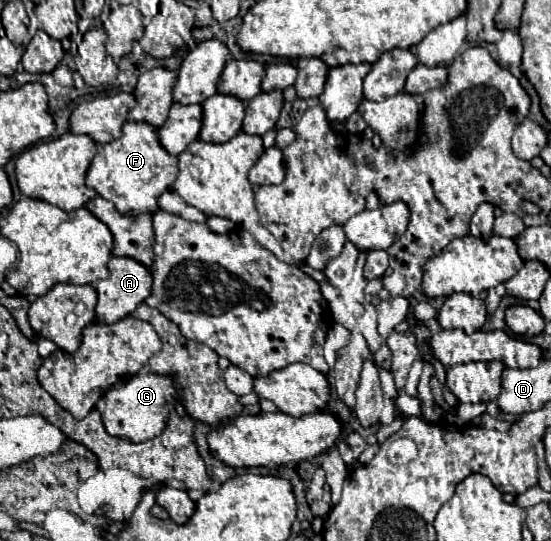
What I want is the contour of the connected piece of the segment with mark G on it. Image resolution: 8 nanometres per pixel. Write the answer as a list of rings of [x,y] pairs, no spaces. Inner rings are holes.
[[[139,373],[123,383],[117,383],[115,387],[109,387],[103,393],[103,401],[107,405],[105,411],[101,413],[105,431],[111,437],[121,437],[131,443],[141,443],[161,435],[169,409],[175,407],[177,403],[177,391],[171,377],[155,373]]]

